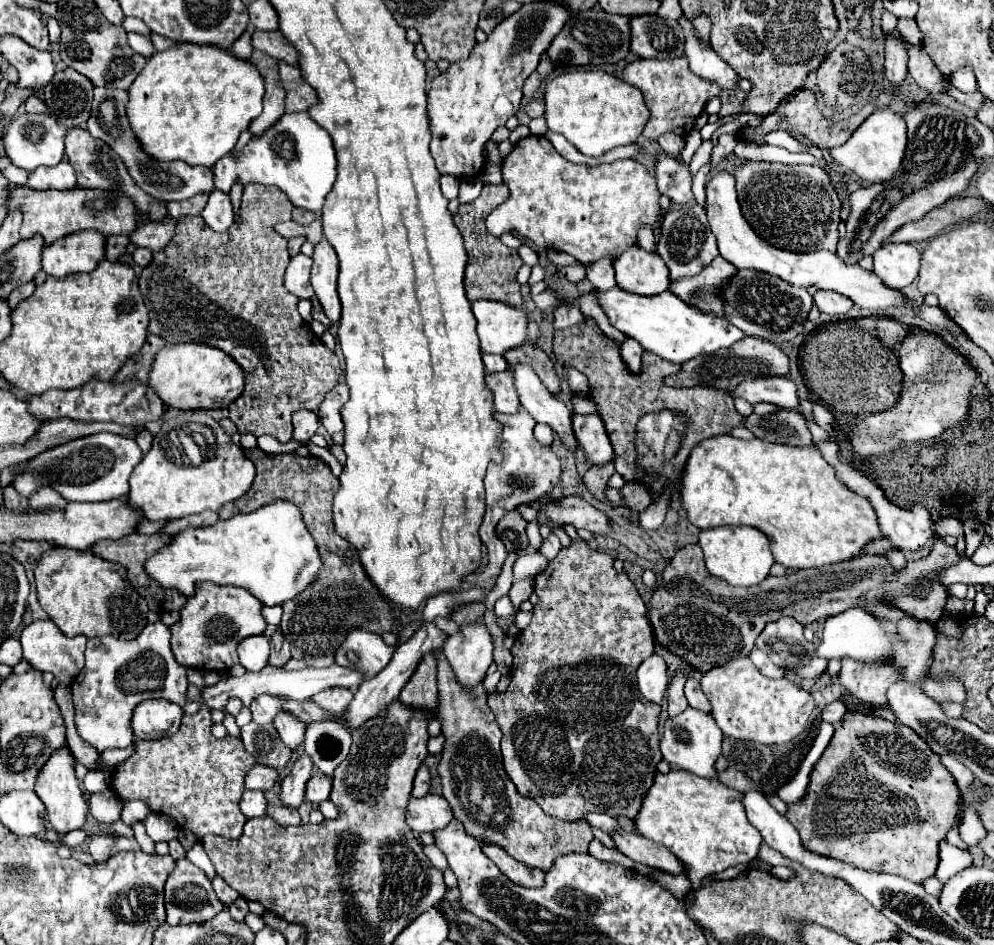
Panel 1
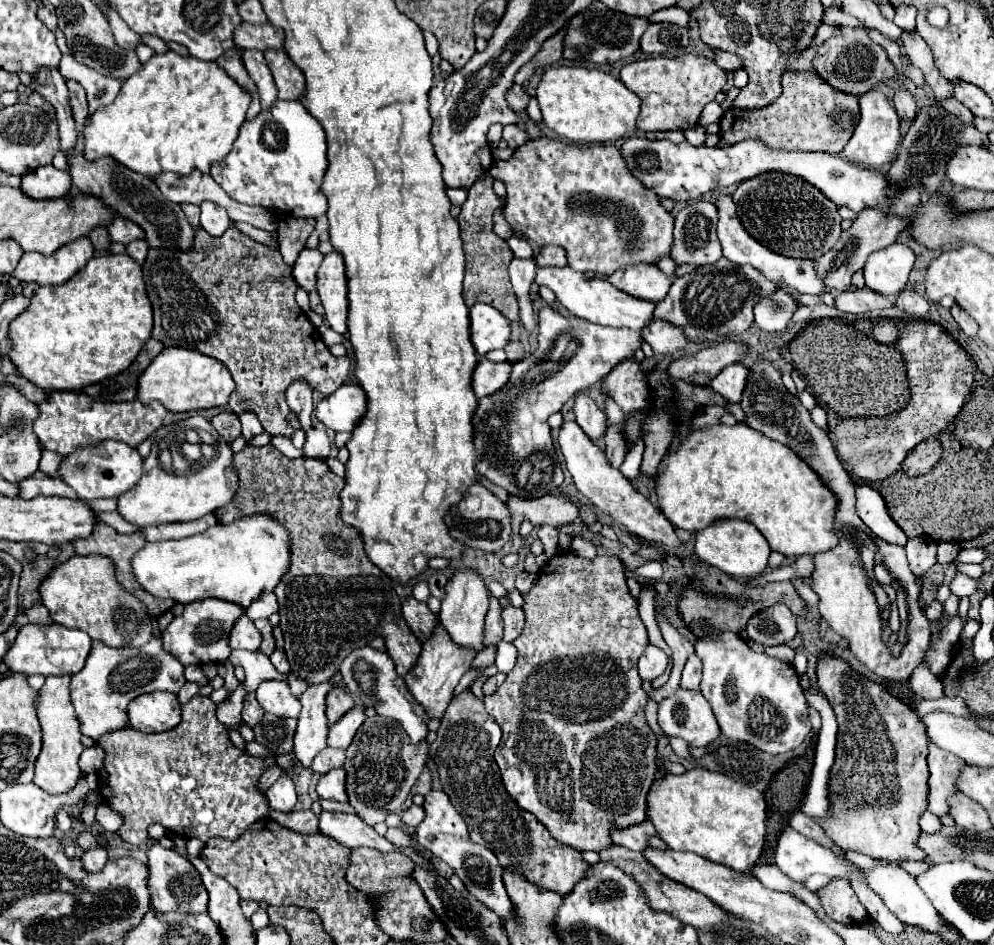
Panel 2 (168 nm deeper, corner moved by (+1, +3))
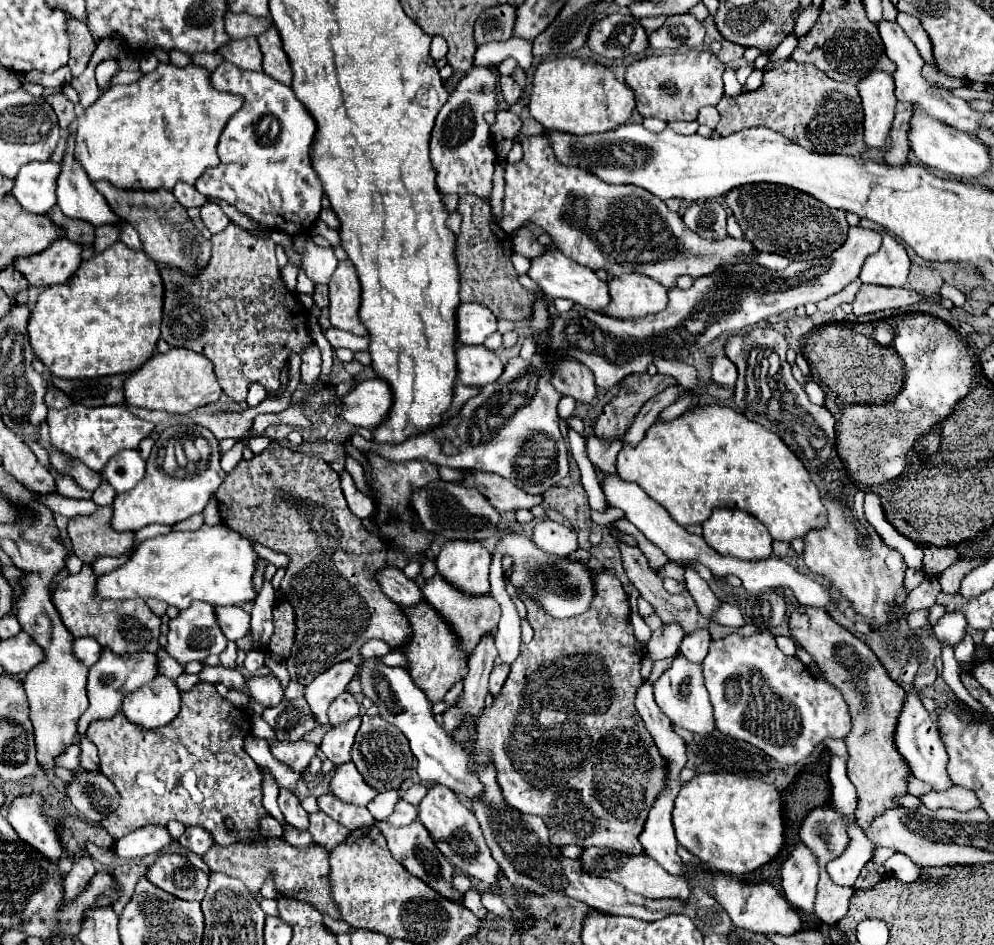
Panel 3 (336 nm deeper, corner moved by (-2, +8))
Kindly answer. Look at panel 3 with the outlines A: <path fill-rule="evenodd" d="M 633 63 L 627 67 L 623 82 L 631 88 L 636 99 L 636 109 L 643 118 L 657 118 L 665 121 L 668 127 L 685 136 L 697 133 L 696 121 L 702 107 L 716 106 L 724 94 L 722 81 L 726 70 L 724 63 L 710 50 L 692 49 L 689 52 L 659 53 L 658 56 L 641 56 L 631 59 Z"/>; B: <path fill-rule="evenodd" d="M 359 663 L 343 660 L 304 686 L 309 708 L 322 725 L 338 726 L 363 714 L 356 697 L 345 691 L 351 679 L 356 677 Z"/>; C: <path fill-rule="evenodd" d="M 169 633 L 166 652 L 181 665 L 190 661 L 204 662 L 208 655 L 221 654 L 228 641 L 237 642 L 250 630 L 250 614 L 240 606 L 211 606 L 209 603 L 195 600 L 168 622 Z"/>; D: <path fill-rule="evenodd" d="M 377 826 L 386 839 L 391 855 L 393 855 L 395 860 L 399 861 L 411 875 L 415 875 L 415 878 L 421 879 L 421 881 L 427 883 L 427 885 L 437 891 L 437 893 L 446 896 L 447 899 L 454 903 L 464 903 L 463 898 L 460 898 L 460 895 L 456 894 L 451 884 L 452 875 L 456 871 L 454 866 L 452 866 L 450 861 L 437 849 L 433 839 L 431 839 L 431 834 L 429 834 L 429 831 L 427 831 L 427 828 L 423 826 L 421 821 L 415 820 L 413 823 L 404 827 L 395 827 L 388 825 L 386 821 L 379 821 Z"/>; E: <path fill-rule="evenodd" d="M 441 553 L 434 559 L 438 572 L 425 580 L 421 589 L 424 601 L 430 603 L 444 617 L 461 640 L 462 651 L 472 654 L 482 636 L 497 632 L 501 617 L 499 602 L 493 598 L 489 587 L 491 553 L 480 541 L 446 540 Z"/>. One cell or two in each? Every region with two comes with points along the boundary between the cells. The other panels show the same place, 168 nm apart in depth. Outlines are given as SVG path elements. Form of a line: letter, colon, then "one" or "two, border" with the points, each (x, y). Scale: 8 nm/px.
A: two, border (695, 121), (671, 121), (668, 124)
B: two, border (345, 691), (328, 706), (328, 722)
C: two, border (215, 608), (215, 621), (222, 634), (228, 640)
D: one
E: two, border (437, 572), (449, 582), (467, 592), (473, 594), (488, 592)

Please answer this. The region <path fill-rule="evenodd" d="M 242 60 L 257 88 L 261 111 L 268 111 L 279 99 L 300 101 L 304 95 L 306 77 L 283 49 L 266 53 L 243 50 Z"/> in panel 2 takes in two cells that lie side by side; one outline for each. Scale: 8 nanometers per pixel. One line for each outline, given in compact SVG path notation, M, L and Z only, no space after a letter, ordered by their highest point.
M253 49L243 50L242 60L248 76L257 88L261 111L268 111L277 104L279 98L278 87L276 87L276 82L265 60L264 53Z
M283 49L267 51L265 60L278 87L278 98L287 101L300 101L306 91L306 77L292 62Z

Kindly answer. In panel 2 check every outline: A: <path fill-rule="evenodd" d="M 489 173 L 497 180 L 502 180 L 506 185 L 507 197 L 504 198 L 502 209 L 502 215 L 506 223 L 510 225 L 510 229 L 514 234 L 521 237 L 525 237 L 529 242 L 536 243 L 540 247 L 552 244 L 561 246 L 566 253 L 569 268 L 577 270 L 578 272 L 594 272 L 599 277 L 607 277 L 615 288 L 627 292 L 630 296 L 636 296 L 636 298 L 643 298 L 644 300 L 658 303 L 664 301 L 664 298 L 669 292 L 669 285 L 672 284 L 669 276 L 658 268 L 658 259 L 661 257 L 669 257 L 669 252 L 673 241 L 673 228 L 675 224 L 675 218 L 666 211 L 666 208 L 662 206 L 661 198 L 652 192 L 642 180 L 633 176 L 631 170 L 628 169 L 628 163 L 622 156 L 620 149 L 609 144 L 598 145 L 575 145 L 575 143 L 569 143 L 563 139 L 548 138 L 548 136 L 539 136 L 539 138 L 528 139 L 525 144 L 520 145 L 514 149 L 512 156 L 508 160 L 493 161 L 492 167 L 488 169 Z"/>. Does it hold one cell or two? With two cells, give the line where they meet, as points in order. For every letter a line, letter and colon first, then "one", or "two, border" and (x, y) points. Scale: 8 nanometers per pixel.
A: two, border (656, 264), (646, 262), (631, 263), (618, 267), (607, 277)

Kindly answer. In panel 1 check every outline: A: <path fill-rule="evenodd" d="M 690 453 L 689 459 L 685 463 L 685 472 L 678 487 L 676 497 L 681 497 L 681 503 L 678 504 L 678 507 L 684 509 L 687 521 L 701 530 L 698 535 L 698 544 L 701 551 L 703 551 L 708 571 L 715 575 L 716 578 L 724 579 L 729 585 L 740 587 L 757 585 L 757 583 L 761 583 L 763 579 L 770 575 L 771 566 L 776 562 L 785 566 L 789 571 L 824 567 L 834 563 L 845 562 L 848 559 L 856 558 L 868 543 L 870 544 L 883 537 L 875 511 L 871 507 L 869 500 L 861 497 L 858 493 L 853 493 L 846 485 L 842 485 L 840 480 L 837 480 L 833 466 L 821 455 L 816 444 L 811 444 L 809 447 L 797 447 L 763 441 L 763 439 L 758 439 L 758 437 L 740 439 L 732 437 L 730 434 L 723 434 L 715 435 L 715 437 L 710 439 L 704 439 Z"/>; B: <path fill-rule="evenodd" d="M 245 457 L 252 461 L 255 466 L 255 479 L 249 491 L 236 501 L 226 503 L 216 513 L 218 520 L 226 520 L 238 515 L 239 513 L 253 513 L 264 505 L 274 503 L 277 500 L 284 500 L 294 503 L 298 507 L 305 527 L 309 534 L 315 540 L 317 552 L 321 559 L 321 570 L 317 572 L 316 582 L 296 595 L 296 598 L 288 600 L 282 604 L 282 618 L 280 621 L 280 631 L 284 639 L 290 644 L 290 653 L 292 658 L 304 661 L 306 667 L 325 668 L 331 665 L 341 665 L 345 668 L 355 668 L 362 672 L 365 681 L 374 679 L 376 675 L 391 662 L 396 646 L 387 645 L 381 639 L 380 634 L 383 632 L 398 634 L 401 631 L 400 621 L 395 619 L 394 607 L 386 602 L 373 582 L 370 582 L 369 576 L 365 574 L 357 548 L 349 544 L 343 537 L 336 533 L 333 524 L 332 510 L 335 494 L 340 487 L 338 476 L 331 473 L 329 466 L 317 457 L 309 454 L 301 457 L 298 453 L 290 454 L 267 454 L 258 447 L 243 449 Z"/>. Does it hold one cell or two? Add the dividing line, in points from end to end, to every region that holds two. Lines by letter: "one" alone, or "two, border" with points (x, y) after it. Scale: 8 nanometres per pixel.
A: two, border (701, 530), (721, 525), (745, 524), (754, 526), (767, 537), (772, 557), (776, 561)
B: two, border (379, 634), (365, 628), (354, 627), (336, 649), (334, 659), (336, 663)

